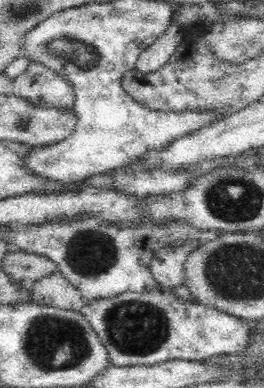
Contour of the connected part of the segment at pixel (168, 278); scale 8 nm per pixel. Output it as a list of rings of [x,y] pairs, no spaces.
[[[196,242],[175,248],[164,248],[152,258],[152,274],[159,285],[174,287],[184,282],[184,263],[188,253],[196,249]]]

